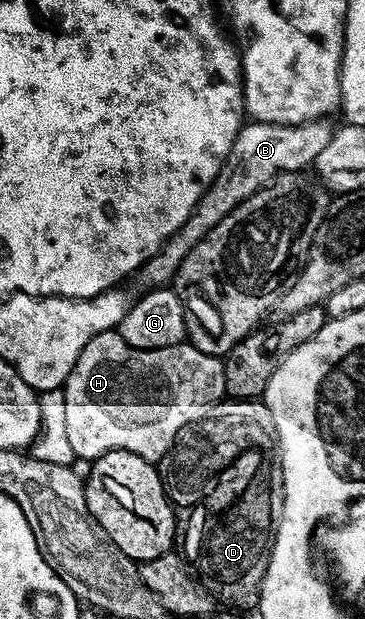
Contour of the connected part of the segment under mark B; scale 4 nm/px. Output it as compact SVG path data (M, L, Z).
M330 119L310 120L304 124L260 124L258 122L244 123L239 129L237 138L217 174L217 178L209 186L195 213L181 225L166 244L160 248L156 256L152 256L137 273L140 289L147 290L152 286L167 286L180 275L185 258L189 258L189 250L221 222L241 202L245 202L255 192L267 187L275 177L285 172L303 172L315 163L317 154L329 146L333 133Z

